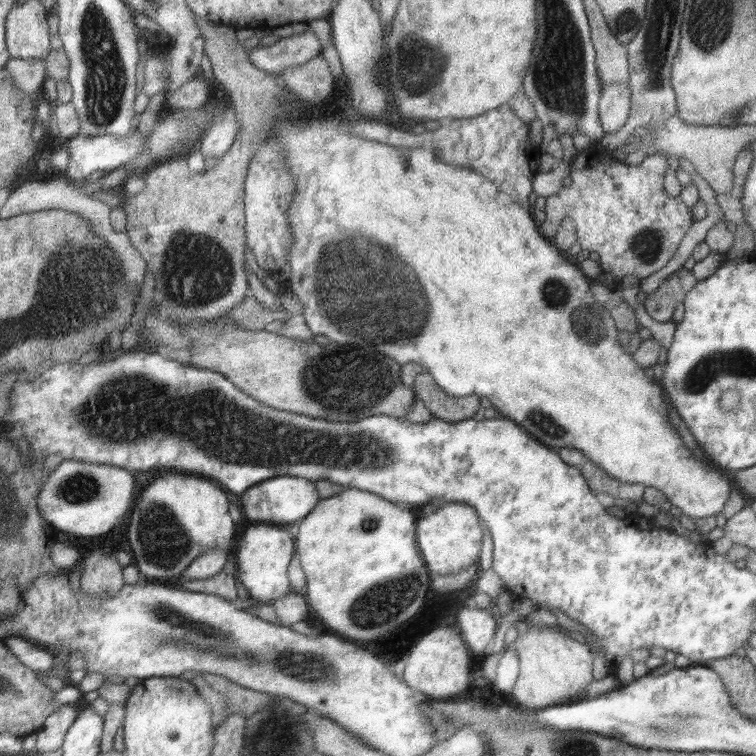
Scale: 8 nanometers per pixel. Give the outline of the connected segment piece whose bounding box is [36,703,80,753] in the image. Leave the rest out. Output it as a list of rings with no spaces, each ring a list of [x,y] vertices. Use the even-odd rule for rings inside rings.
[[[74,703],[64,705],[48,718],[44,728],[38,733],[36,748],[41,753],[56,752],[65,745],[68,733],[78,720],[79,712]]]

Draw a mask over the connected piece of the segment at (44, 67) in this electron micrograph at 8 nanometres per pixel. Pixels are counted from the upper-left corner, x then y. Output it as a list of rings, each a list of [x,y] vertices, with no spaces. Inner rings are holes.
[[[13,58],[7,64],[12,72],[18,88],[28,96],[38,99],[44,91],[44,84],[48,78],[48,64],[42,58]]]

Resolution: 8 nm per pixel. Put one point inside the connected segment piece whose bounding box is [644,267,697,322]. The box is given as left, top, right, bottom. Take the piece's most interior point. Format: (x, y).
(660, 305)

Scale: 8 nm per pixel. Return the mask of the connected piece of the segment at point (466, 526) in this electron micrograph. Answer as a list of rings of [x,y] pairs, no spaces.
[[[466,503],[444,504],[436,512],[430,512],[430,516],[422,516],[419,520],[420,545],[431,573],[456,574],[478,561],[482,548],[482,526],[476,511]]]

